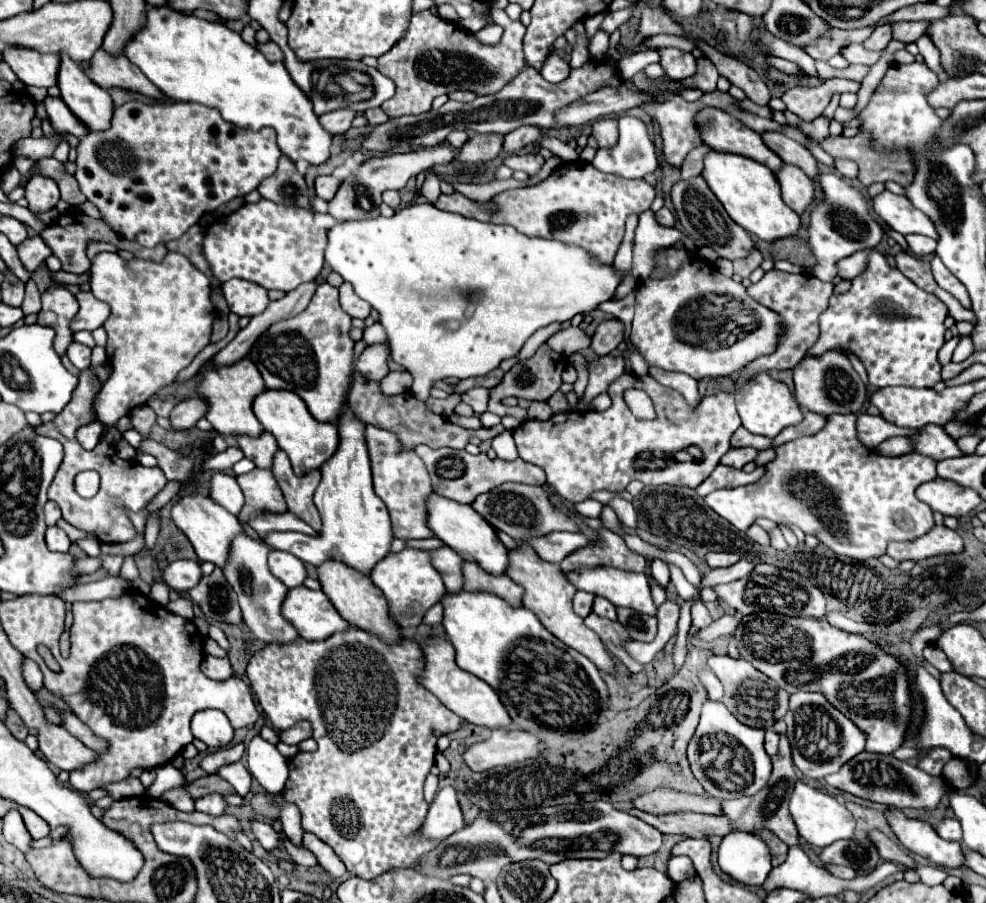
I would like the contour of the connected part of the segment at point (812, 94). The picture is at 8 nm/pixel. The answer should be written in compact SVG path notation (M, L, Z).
M827 79L819 87L793 87L781 99L791 113L801 117L803 121L813 121L823 113L835 93L857 93L859 89L861 83L857 81Z

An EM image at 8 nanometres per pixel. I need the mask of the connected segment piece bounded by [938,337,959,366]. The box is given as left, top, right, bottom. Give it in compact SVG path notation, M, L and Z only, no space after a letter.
M953 337L949 339L949 341L947 341L947 343L945 343L945 345L943 345L943 347L939 350L938 361L942 366L951 362L957 343L959 343L959 337Z

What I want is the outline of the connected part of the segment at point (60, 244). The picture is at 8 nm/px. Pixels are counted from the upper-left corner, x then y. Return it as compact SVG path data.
M71 211L71 213L67 213L67 215L61 215L55 225L47 227L47 229L41 233L41 237L45 237L45 243L51 245L53 255L63 263L63 271L75 273L75 275L81 275L81 273L85 273L85 271L89 269L91 263L89 263L89 259L87 259L85 249L87 249L87 243L93 241L93 239L95 239L95 241L113 243L113 245L117 245L119 249L131 251L131 253L133 253L135 257L139 257L139 259L163 261L163 257L167 255L167 247L165 247L165 245L157 245L157 247L153 247L153 249L145 249L145 247L141 247L141 245L137 245L137 243L133 243L133 241L117 235L117 231L113 233L113 229L111 229L105 221L101 221L101 219L91 219L91 217L87 217L87 215L79 213L79 211Z

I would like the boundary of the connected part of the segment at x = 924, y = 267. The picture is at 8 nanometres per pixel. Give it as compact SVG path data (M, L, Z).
M901 251L901 253L895 257L895 261L897 261L897 269L899 269L907 279L911 279L911 281L913 281L917 287L921 287L923 291L933 293L935 297L939 297L939 299L947 305L947 309L951 311L951 315L957 317L957 299L955 299L951 293L943 291L943 289L935 283L933 273L931 273L931 267L929 267L929 263L927 263L925 259L919 259L919 257L915 257L913 253L903 253L903 251Z

